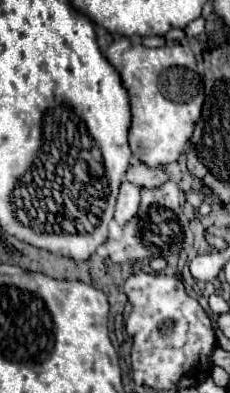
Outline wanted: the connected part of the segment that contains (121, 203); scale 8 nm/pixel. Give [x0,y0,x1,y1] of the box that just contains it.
[115,181,141,225]

